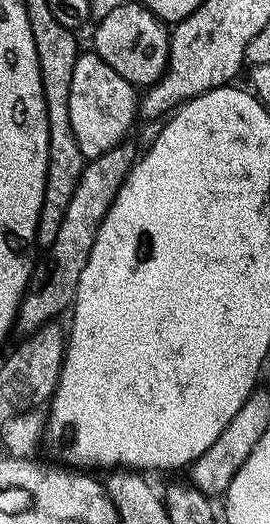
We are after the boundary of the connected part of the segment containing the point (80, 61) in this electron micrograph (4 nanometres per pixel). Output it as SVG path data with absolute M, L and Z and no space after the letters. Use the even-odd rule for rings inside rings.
M92 51L78 52L75 71L71 74L71 131L75 131L75 139L79 139L79 151L86 159L92 159L103 155L107 150L112 149L126 140L129 128L133 125L133 120L139 117L139 93L135 86L119 71L111 71L103 59Z

